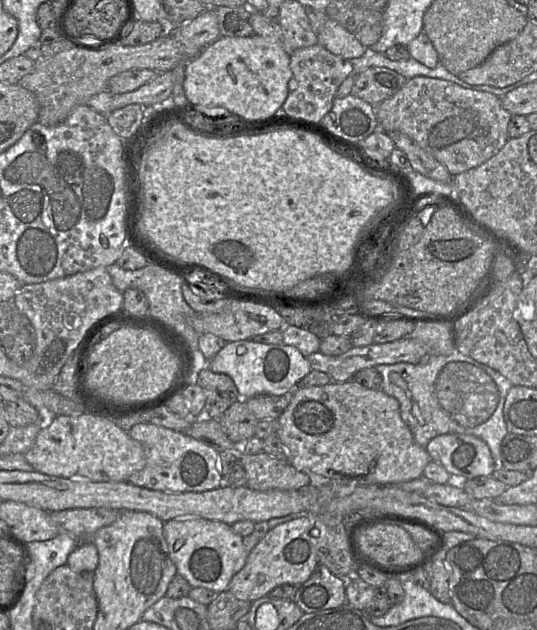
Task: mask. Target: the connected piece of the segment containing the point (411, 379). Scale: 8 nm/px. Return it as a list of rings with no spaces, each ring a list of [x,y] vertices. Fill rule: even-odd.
[[[459,351],[447,356],[431,355],[418,364],[401,362],[376,365],[374,368],[382,376],[381,390],[398,400],[401,417],[420,446],[425,447],[433,438],[443,434],[471,435],[482,439],[488,445],[495,462],[495,469],[502,468],[501,443],[509,432],[503,409],[508,391],[513,386],[507,378]]]

